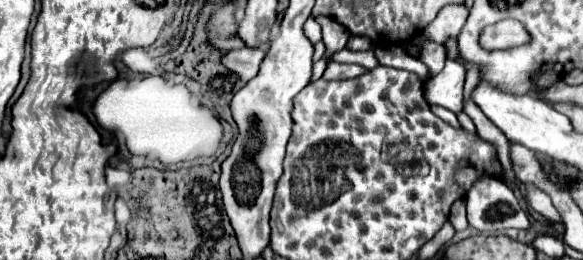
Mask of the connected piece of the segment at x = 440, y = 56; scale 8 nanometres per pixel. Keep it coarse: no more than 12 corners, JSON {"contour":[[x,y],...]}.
{"contour":[[430,39],[420,43],[418,61],[434,77],[444,69],[446,49]]}

